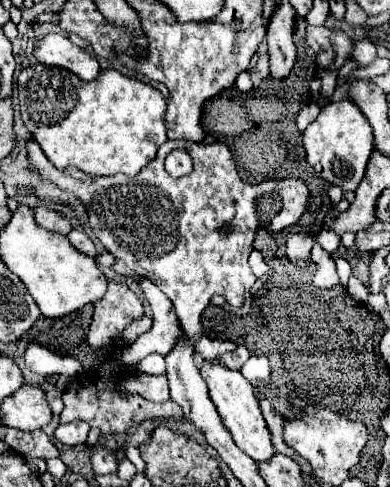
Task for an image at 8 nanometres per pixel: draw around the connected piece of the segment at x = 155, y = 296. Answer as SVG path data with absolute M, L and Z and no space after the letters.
M144 279L140 285L150 303L154 325L150 327L150 331L140 335L132 345L116 353L116 361L122 361L124 365L138 363L150 353L168 355L176 347L176 341L184 339L184 331L180 329L180 321L174 313L170 299L148 279Z

